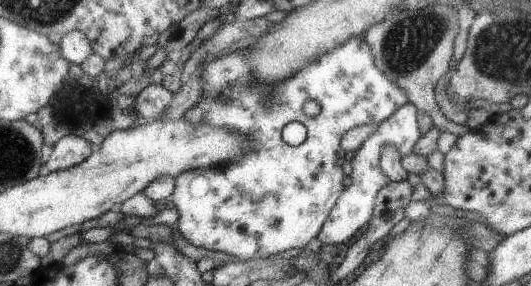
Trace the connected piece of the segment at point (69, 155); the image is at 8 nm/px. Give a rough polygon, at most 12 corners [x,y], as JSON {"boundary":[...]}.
{"boundary":[[65,135],[52,144],[44,163],[49,171],[79,164],[91,153],[89,143]]}

